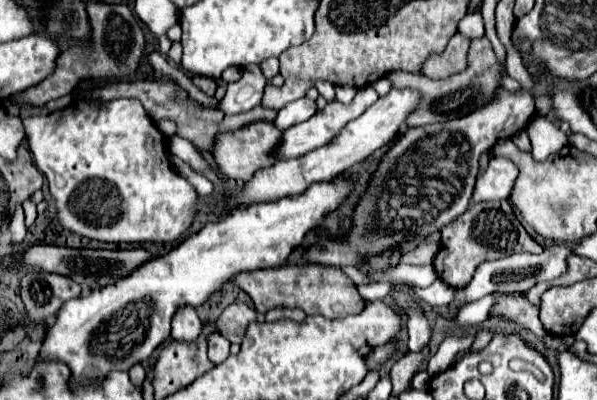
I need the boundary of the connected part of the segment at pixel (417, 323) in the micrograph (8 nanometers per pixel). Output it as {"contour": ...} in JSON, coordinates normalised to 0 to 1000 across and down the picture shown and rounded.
{"contour":[[[657,725],[657,745],[670,770],[677,770],[680,785],[680,815],[683,815],[683,870],[687,880],[707,880],[724,850],[724,815],[717,810],[714,790],[707,785],[700,755],[687,740],[687,730]]]}

